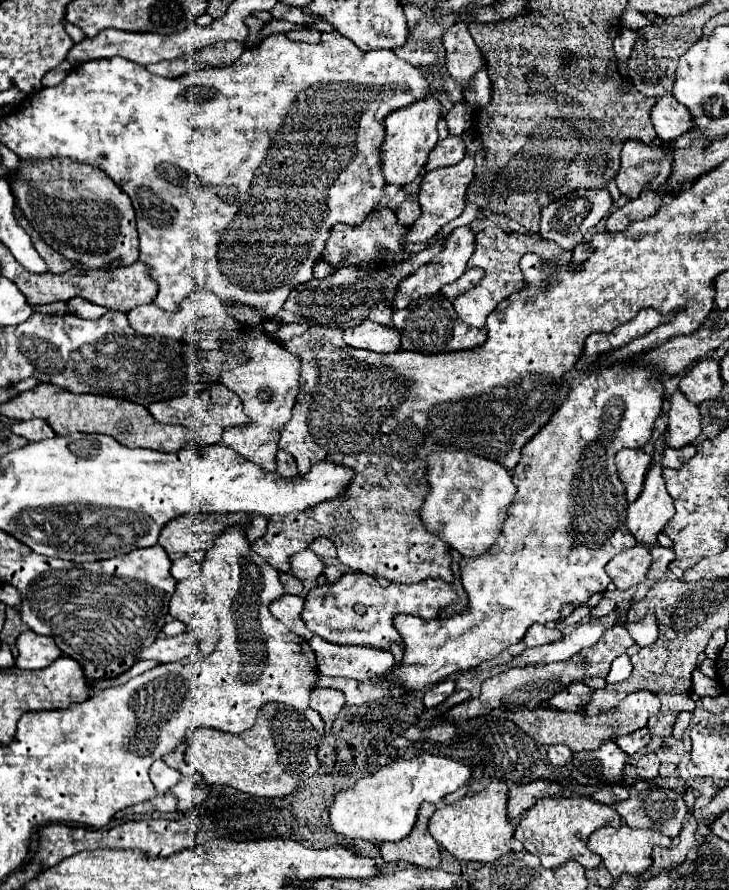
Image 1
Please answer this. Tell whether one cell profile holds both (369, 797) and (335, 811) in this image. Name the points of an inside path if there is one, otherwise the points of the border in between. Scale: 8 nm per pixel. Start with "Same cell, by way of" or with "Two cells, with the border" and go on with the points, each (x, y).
Same cell, by way of (353, 807)

